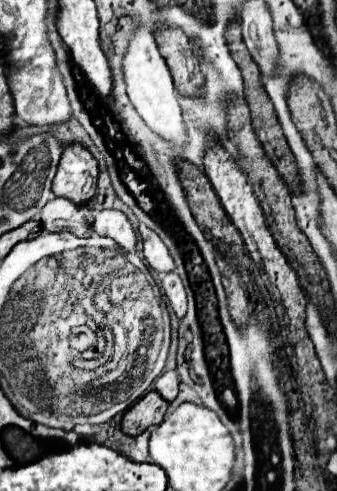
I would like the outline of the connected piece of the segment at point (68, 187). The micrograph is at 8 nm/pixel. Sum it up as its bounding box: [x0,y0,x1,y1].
[53,144,99,204]

